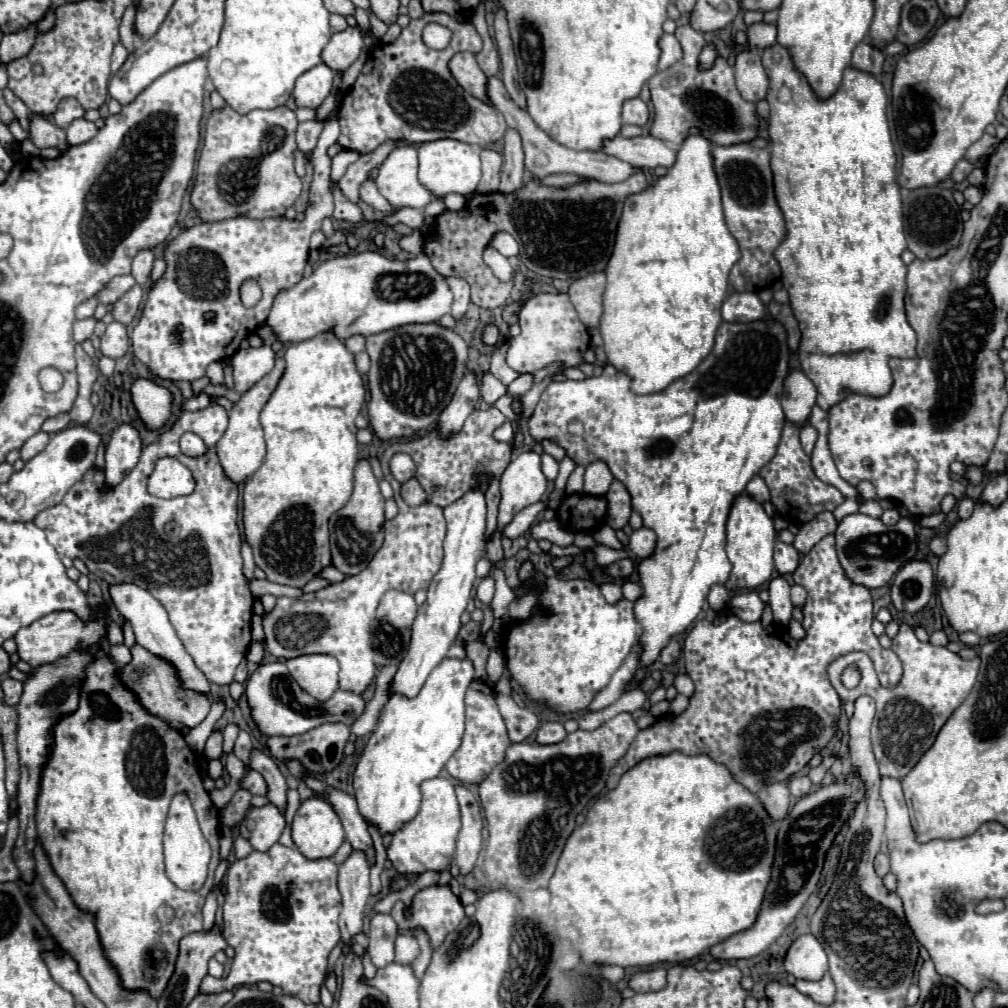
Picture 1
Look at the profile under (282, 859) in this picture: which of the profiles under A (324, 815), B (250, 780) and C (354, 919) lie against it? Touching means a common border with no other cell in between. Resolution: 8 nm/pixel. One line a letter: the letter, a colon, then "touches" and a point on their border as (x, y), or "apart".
A: touches (307, 856)
B: apart
C: touches (338, 916)

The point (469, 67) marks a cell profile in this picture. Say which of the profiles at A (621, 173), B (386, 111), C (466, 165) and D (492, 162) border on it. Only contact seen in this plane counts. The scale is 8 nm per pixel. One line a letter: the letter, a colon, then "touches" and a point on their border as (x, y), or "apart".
A: touches (487, 92)
B: touches (459, 83)
C: apart
D: apart

